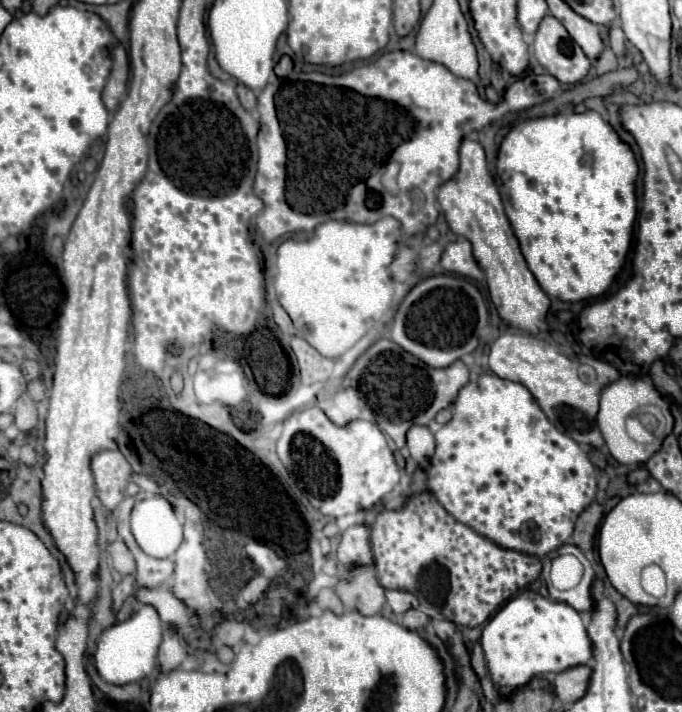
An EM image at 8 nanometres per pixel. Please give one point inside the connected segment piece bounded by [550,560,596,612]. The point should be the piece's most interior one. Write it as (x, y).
(579, 597)

